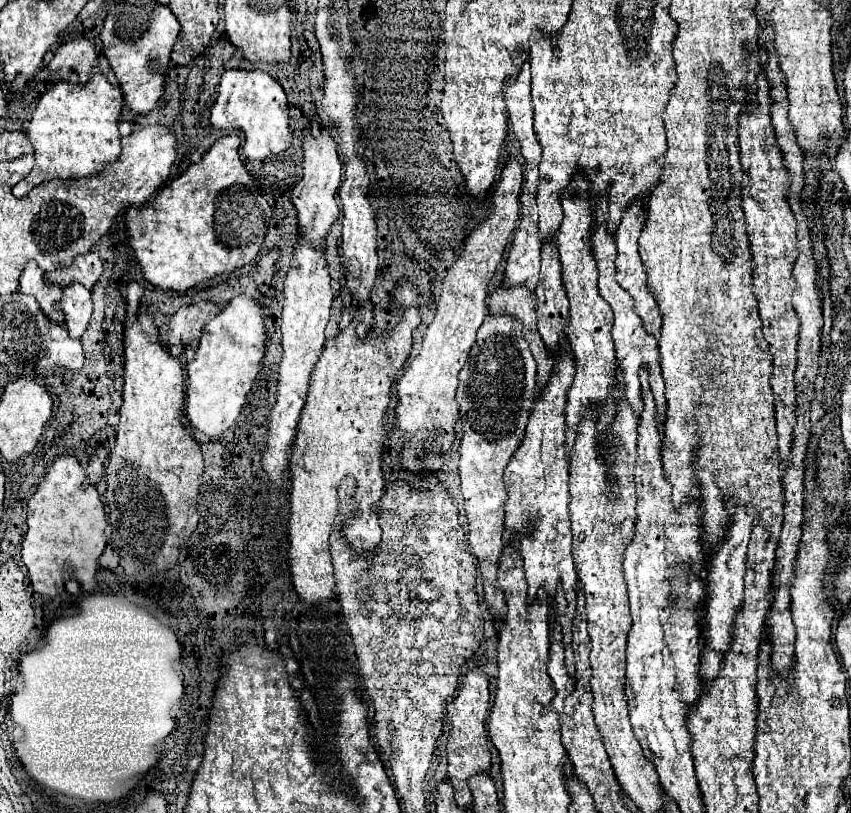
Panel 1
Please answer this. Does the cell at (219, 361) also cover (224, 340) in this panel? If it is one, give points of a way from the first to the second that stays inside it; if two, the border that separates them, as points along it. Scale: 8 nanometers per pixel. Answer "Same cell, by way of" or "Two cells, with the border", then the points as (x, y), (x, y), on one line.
Same cell, by way of (221, 351)

